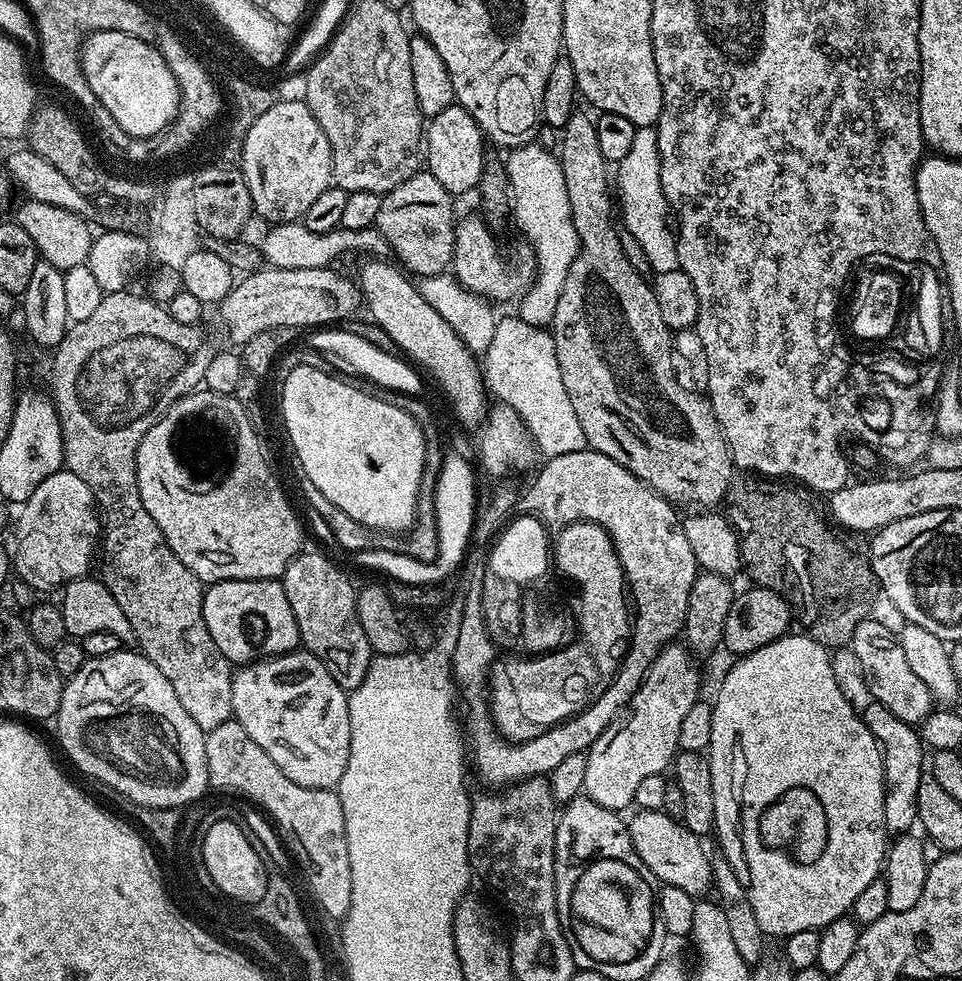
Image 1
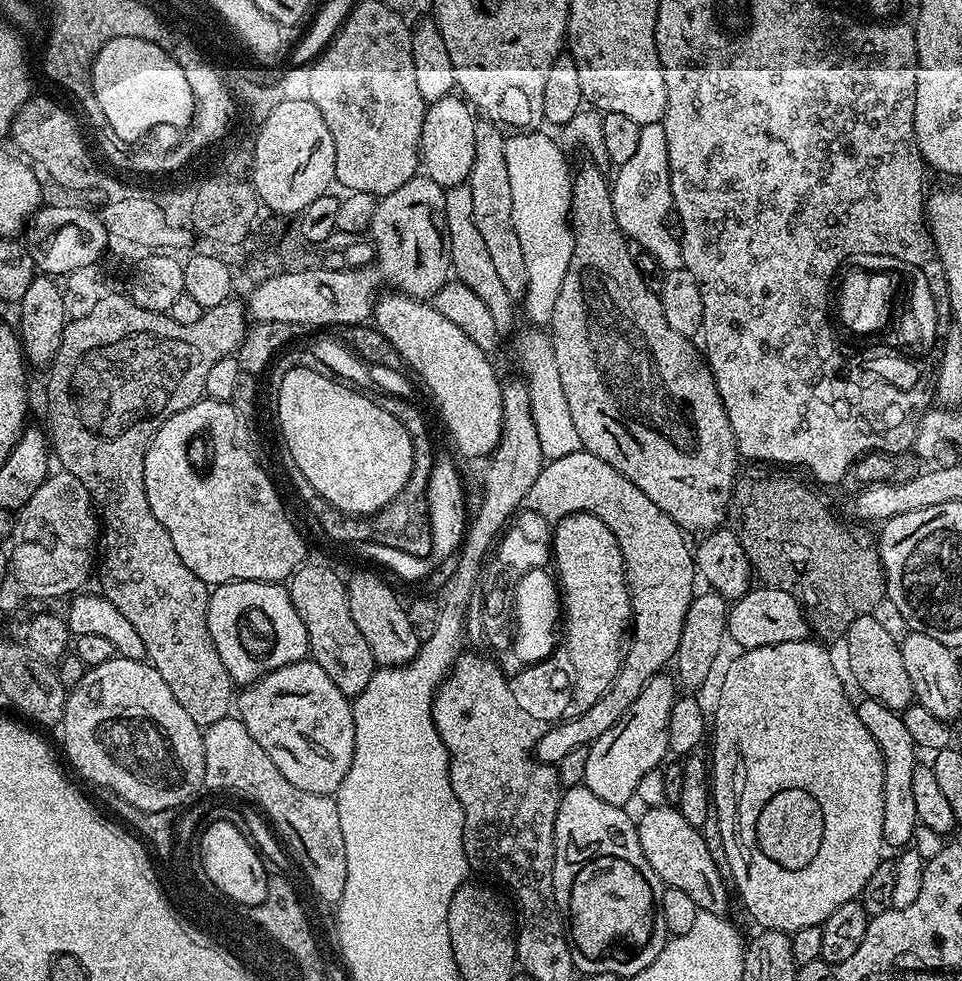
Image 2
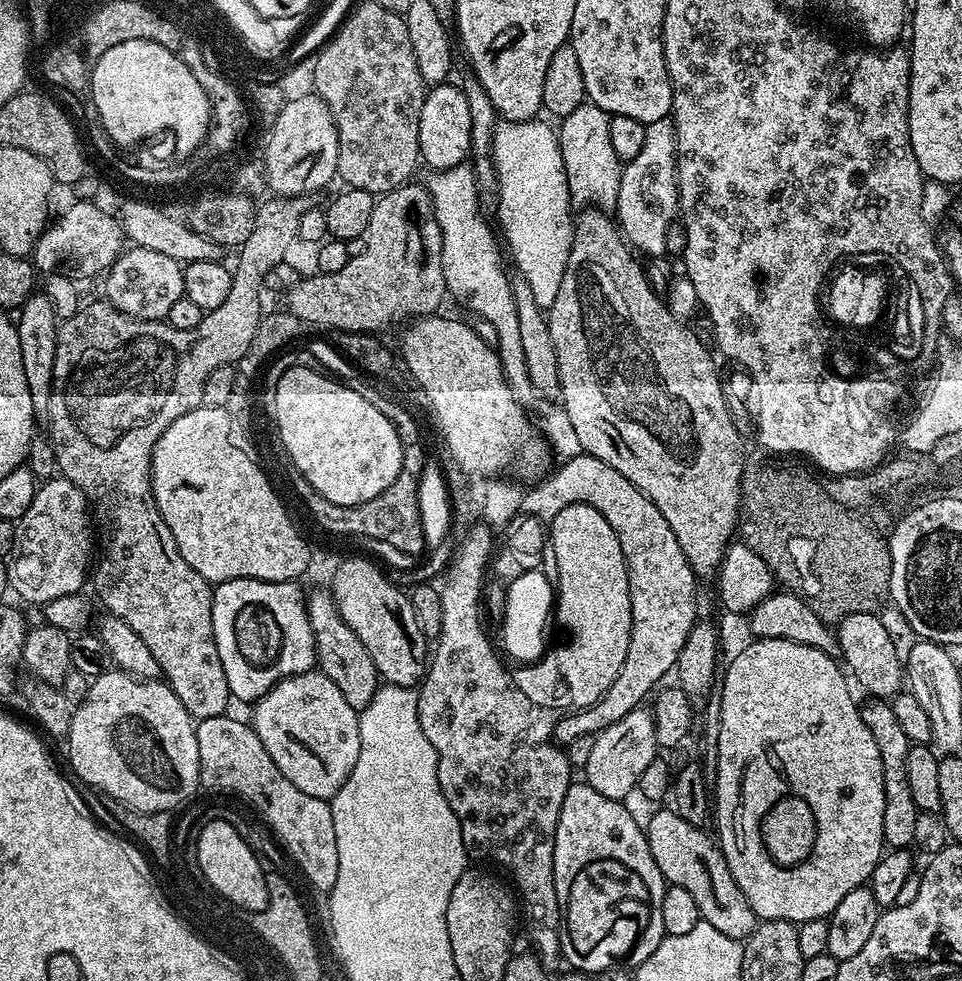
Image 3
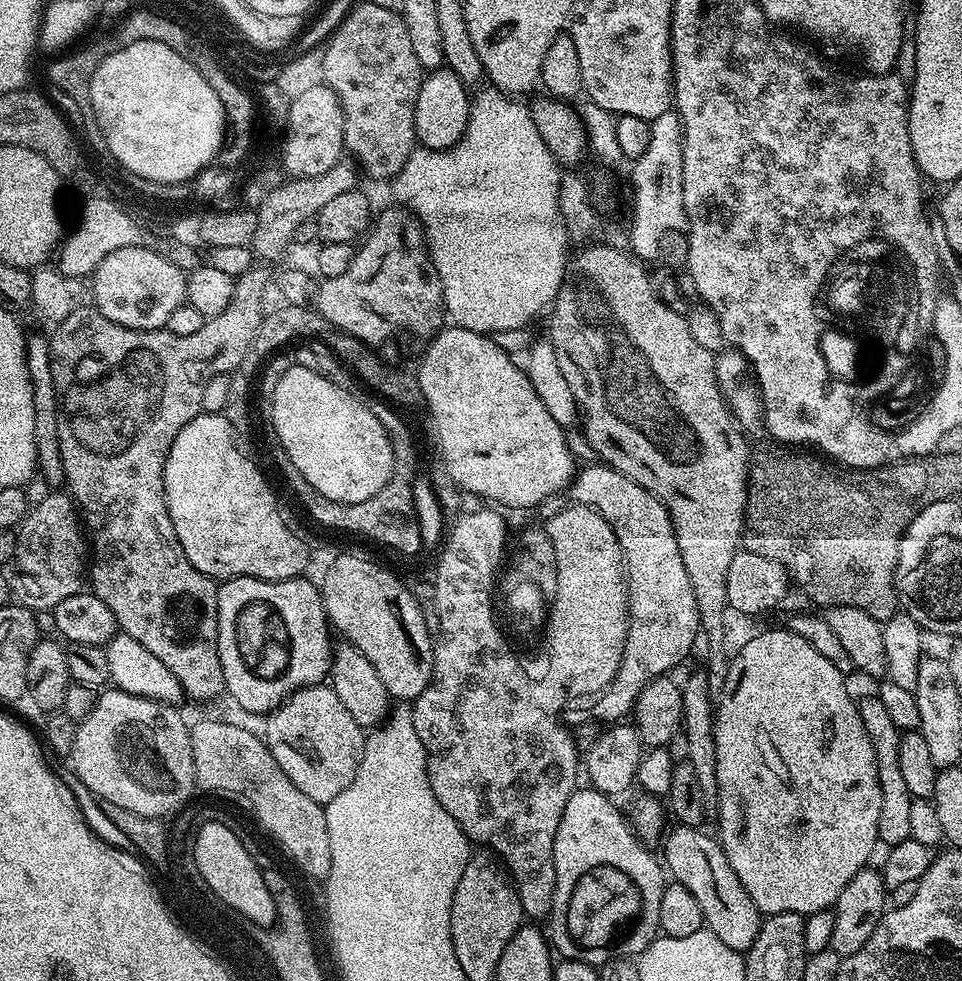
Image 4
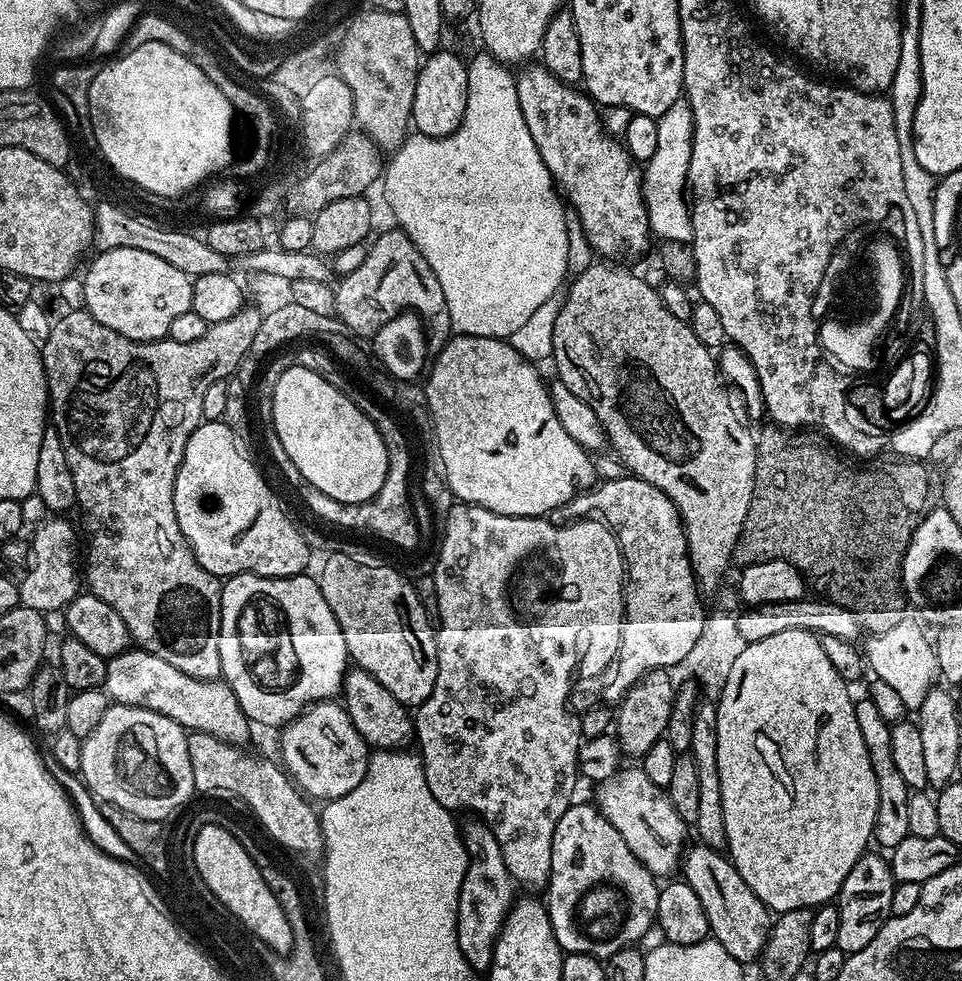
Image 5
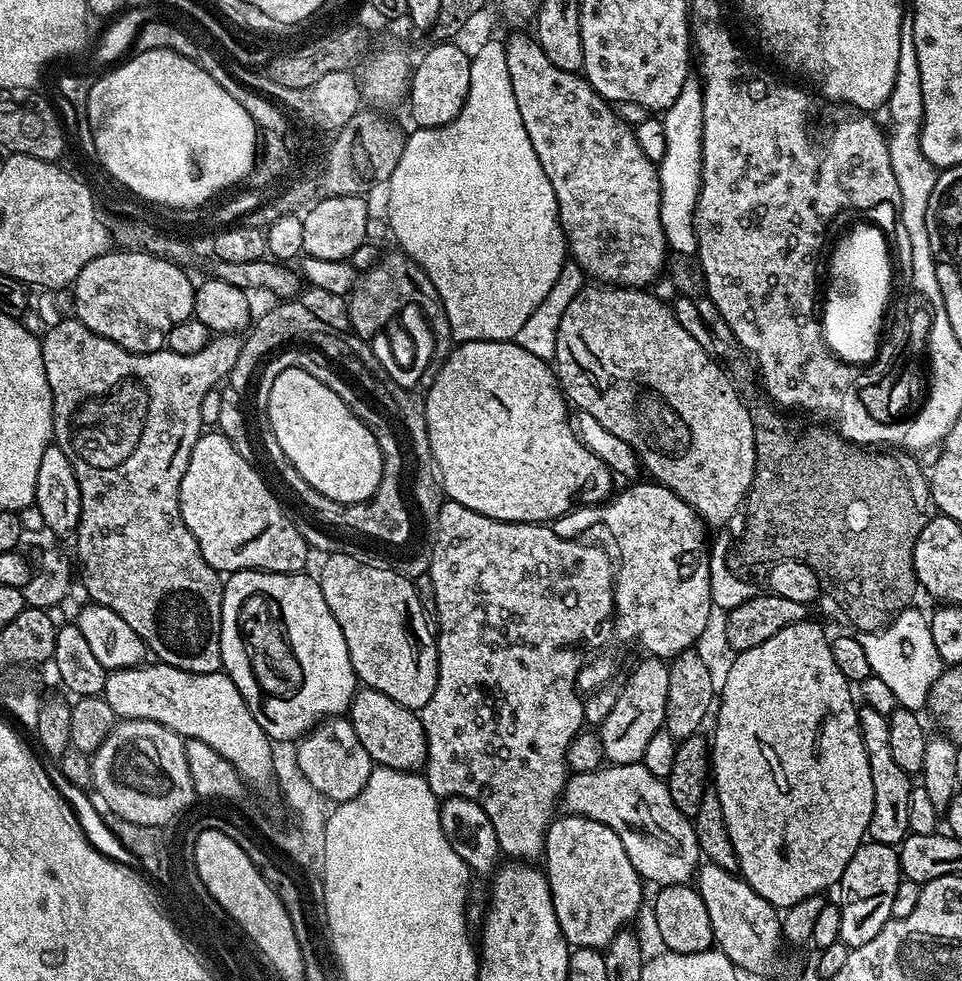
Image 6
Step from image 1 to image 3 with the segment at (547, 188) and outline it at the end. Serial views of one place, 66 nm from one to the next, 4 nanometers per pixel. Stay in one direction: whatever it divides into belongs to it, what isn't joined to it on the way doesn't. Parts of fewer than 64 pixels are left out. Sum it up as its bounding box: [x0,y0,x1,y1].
[492,118,574,310]

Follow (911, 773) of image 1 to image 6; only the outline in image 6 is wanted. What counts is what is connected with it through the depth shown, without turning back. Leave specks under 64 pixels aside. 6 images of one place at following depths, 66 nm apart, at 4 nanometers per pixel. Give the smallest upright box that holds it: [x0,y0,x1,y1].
[860,707,913,846]

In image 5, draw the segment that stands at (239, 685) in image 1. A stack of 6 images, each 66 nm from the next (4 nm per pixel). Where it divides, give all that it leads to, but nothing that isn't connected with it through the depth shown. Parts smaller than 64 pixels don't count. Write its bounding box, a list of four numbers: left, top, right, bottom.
[279,703,370,802]

